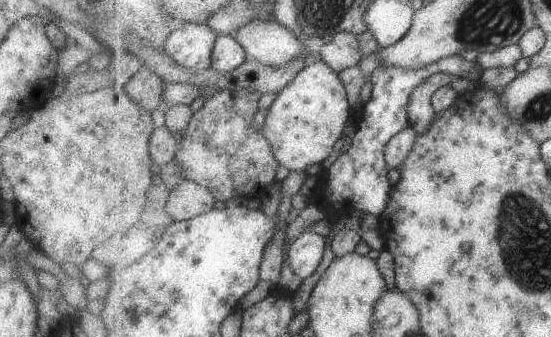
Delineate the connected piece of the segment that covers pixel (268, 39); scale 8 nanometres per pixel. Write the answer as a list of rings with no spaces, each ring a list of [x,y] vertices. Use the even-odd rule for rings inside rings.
[[[274,20],[252,21],[232,36],[246,49],[248,58],[270,66],[284,66],[307,50],[292,30]]]

